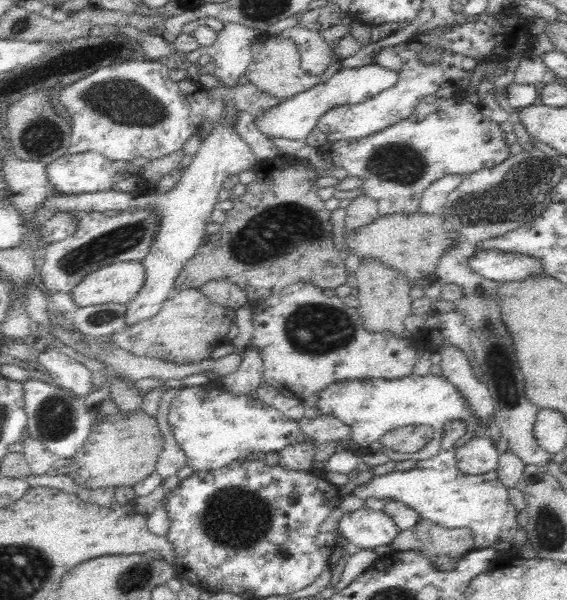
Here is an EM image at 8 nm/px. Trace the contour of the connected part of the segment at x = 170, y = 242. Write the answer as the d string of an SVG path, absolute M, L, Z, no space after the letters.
M224 101L224 117L220 123L214 124L209 135L201 141L200 149L194 154L191 164L183 168L182 177L173 190L169 192L123 192L119 188L94 193L59 193L54 192L45 200L43 206L52 210L71 213L80 211L108 210L124 211L149 207L161 211L159 230L155 232L155 240L149 246L149 254L140 262L145 269L145 284L135 298L126 304L125 327L133 326L141 320L153 318L160 311L163 303L174 293L174 282L178 272L185 263L195 256L200 242L207 236L205 231L207 219L217 207L217 198L223 181L235 174L239 175L253 169L258 163L253 149L241 139L235 129L235 114L238 108L233 101Z

